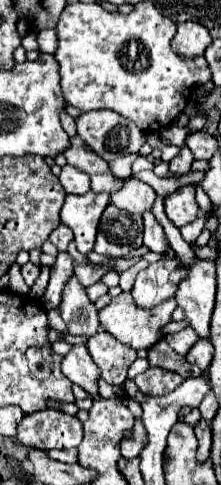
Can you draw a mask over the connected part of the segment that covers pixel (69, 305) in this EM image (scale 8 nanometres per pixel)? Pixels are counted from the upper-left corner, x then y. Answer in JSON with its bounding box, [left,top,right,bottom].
[60,274,100,336]

